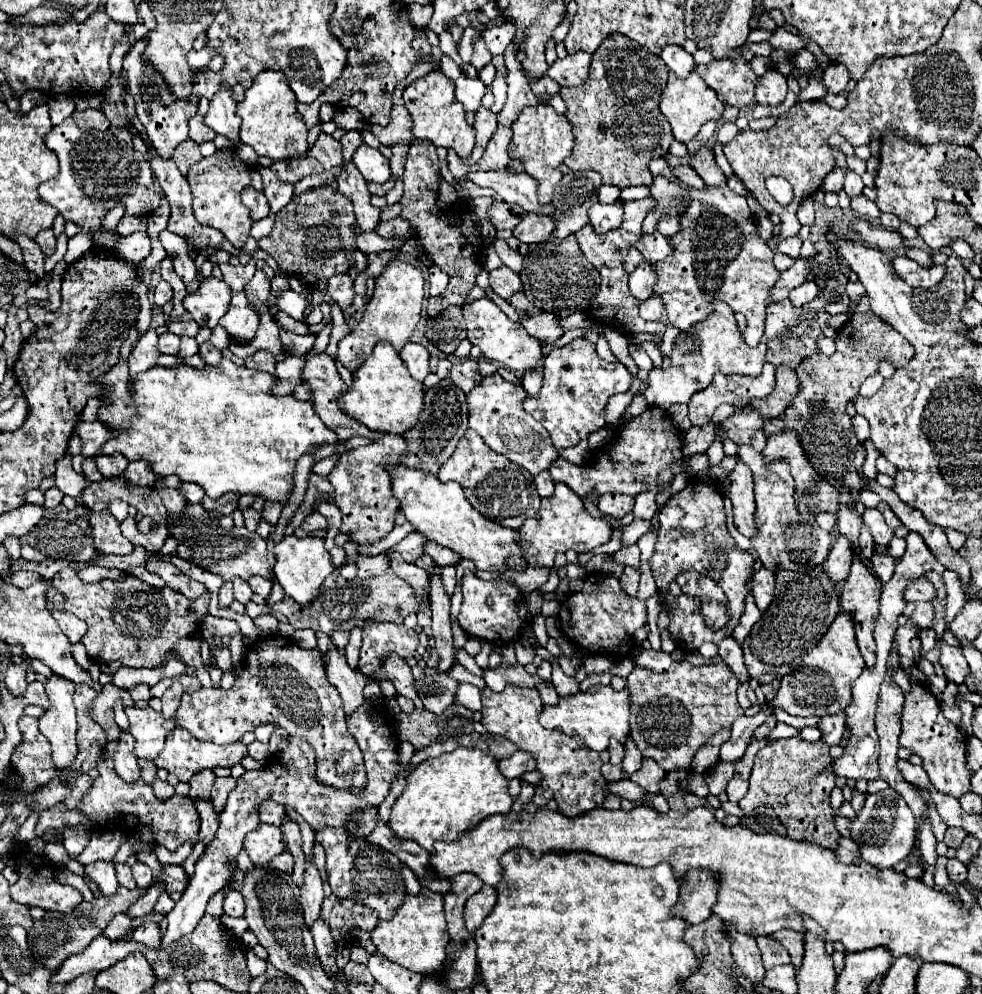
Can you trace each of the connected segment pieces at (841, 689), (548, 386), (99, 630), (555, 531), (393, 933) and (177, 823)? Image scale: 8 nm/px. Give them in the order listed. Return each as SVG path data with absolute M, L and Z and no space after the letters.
M840 612L822 640L802 658L802 664L786 674L780 682L780 690L772 700L774 706L786 710L794 716L826 716L836 714L848 706L852 700L850 684L862 674L864 658L858 650L856 636L854 636L854 620L850 612Z
M580 338L568 346L552 348L544 362L544 384L538 398L528 396L524 410L532 414L550 432L556 448L564 450L588 438L604 426L604 406L612 394L626 392L632 386L632 374L622 372L622 364L610 364L598 358L596 346Z
M64 568L54 574L52 586L56 586L68 602L64 602L64 606L48 606L48 610L68 610L88 624L88 632L82 638L88 656L96 662L120 660L132 668L162 668L172 646L200 630L210 602L208 594L204 594L204 598L190 600L184 598L184 594L176 594L172 588L154 588L132 576L124 580L84 584L72 568Z
M556 484L556 492L550 498L542 500L538 510L538 518L528 518L524 526L520 526L520 542L524 546L524 558L528 566L546 566L552 568L554 558L558 552L576 550L576 552L590 552L602 544L606 544L612 536L612 528L608 522L600 522L592 518L580 498L572 494L564 484Z
M422 888L418 896L408 896L404 906L400 906L400 910L390 920L378 922L378 926L372 930L372 942L380 954L408 970L420 974L436 970L444 964L446 948L450 942L444 918L444 898L428 888Z
M108 754L100 756L98 770L100 770L100 776L94 780L92 790L88 790L88 794L84 798L84 804L80 806L80 812L84 812L88 818L96 820L102 828L108 828L108 830L116 830L116 828L126 830L124 818L128 814L134 814L140 824L150 824L152 826L156 844L166 846L170 852L174 852L184 842L192 842L192 844L198 842L196 830L200 826L200 818L196 814L194 802L188 796L174 794L168 802L160 802L154 796L153 788L144 784L141 778L136 782L136 786L118 778L118 774L114 772L114 766L112 766L112 758Z

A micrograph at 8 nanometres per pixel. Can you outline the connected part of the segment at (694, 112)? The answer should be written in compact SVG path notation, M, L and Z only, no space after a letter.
M692 72L686 80L680 80L674 74L670 74L666 90L664 90L662 100L660 100L660 110L666 116L666 120L670 122L672 134L674 134L674 138L678 142L692 140L698 134L698 130L700 130L702 124L706 124L710 120L718 122L722 118L724 108L726 108L726 104L720 100L718 92L714 88L706 86L704 80L696 72Z

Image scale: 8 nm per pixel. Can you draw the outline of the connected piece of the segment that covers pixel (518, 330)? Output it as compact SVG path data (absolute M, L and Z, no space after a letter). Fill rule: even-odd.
M482 298L472 302L470 306L462 306L464 320L468 328L468 340L482 350L488 360L498 362L504 368L510 368L518 374L526 374L544 360L542 356L542 342L526 332L524 326L510 320L490 298Z

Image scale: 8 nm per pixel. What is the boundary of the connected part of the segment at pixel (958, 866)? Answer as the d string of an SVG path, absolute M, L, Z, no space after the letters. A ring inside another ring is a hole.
M958 858L948 860L948 876L954 884L964 884L966 882L966 866Z

